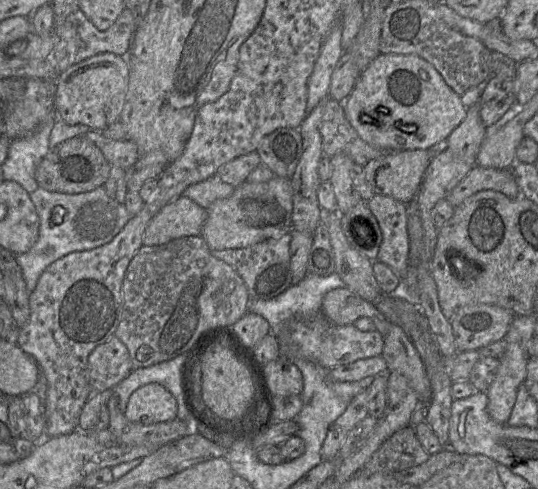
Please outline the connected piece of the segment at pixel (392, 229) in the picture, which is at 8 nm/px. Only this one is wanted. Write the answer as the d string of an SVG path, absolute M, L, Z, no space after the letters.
M381 194L367 203L382 232L377 261L388 265L402 280L409 265L408 205Z

